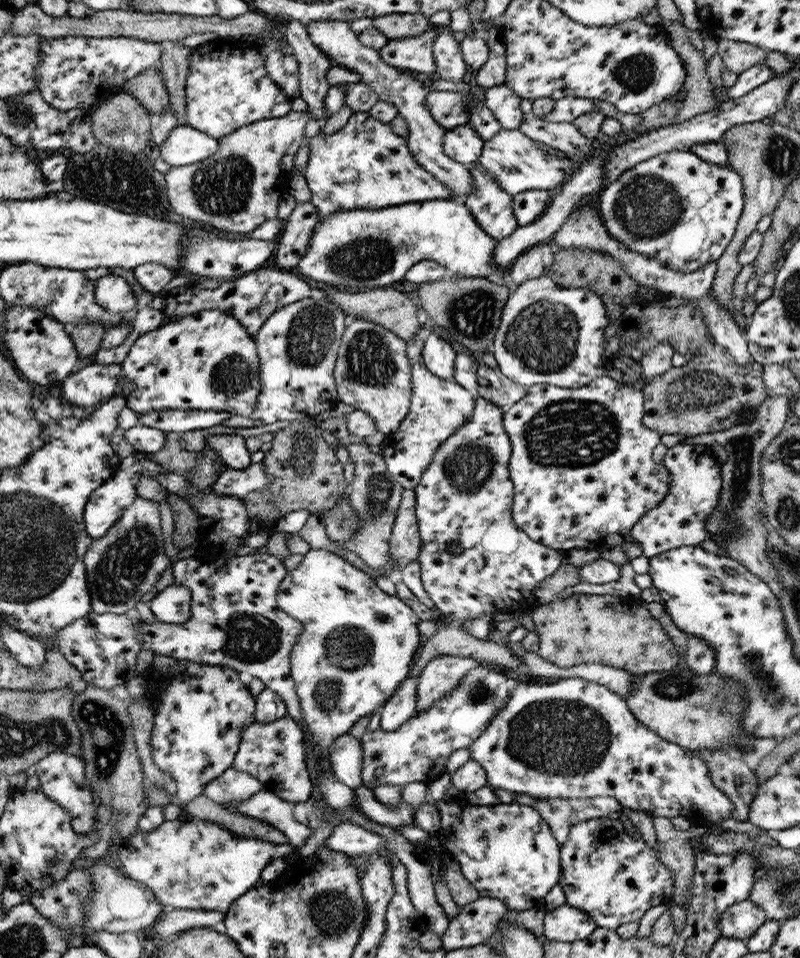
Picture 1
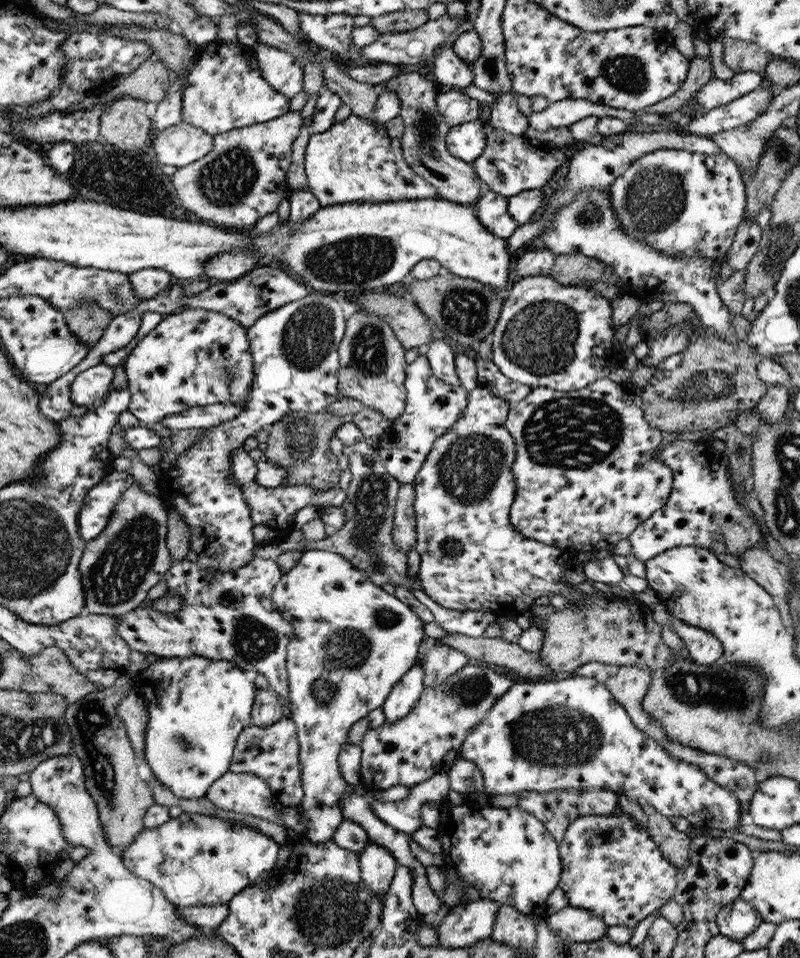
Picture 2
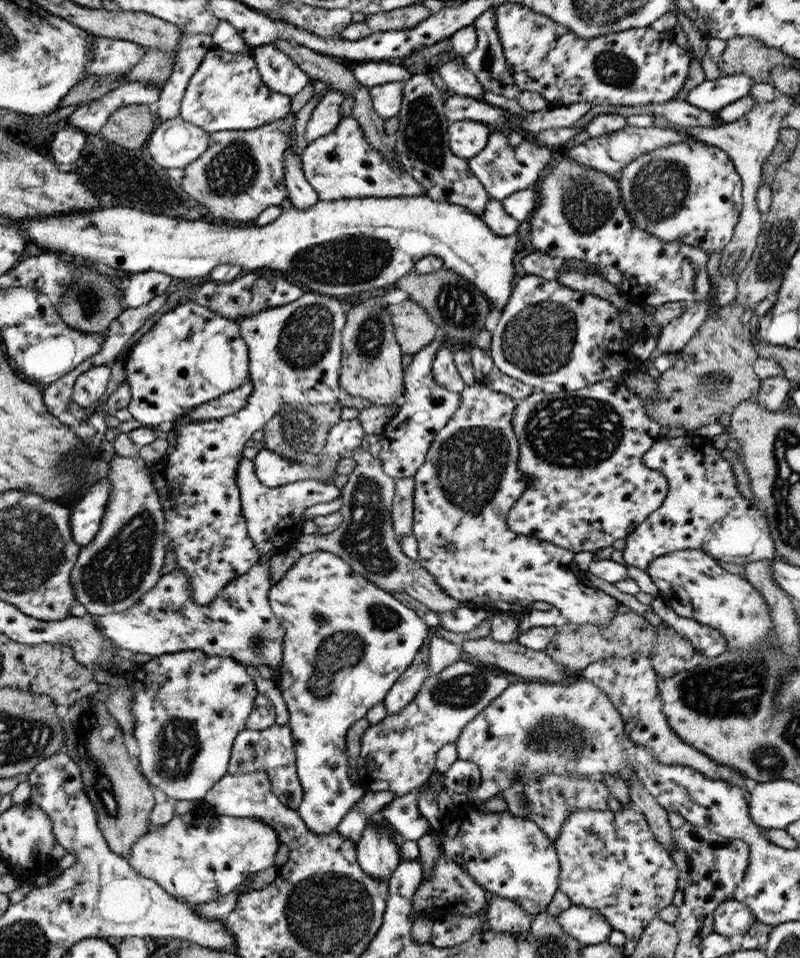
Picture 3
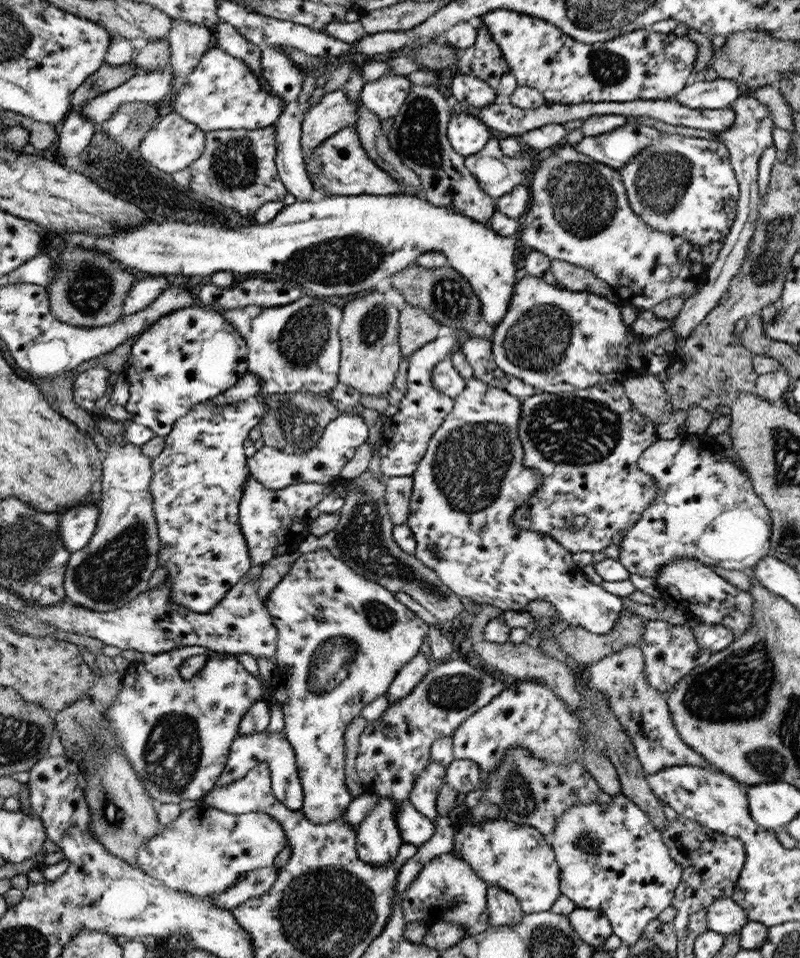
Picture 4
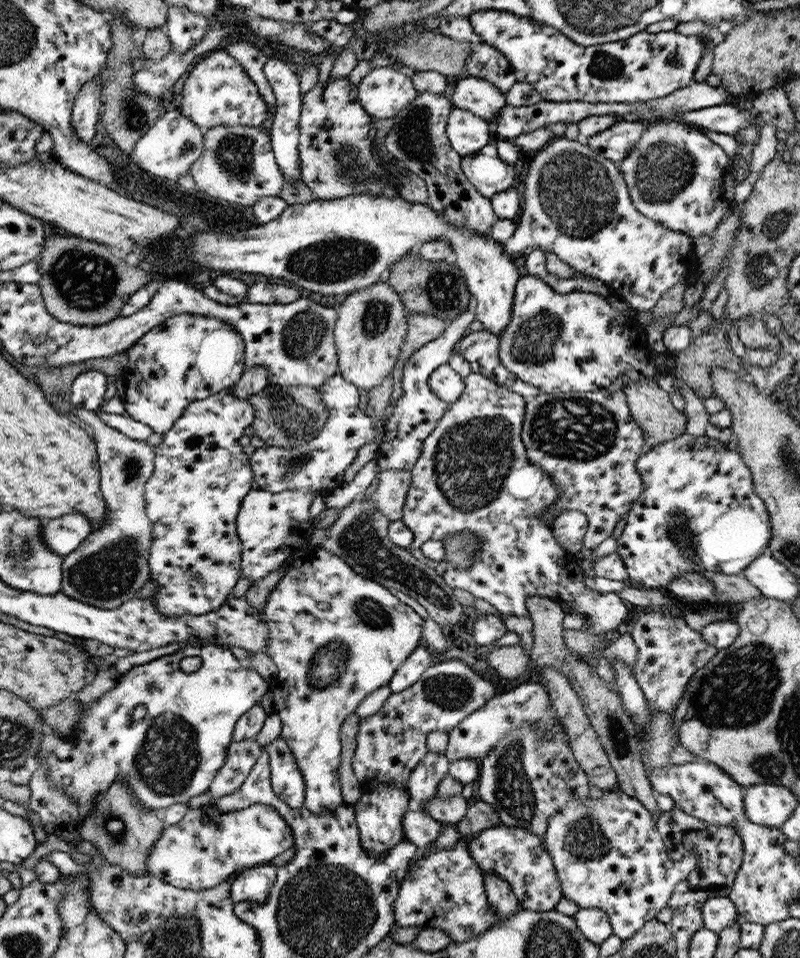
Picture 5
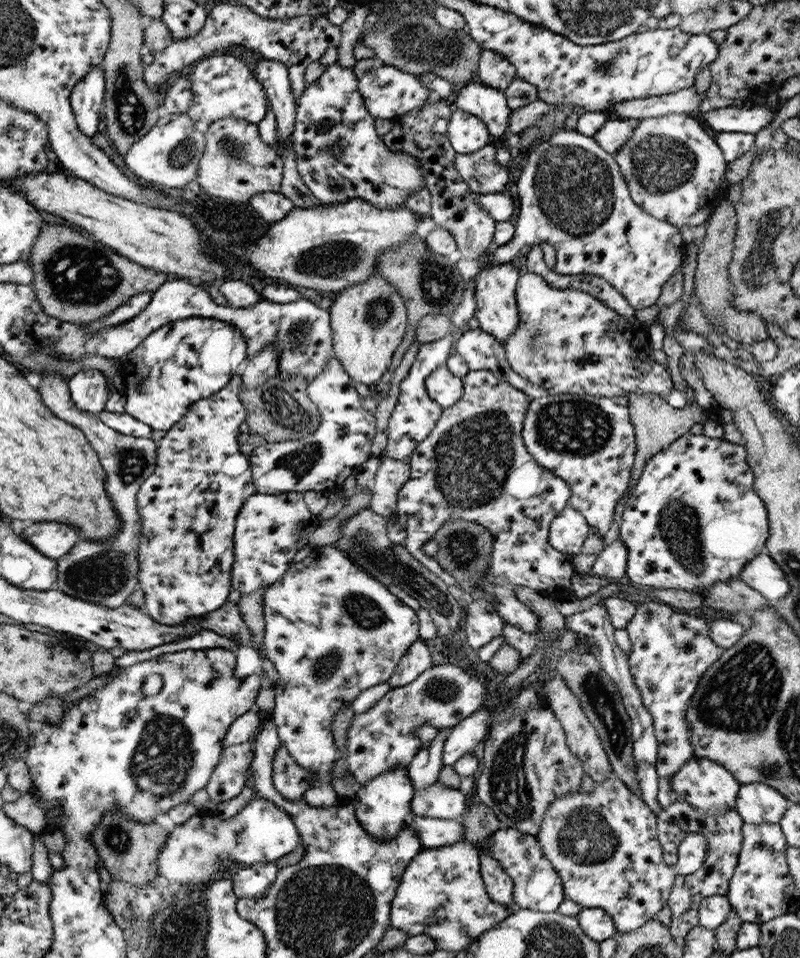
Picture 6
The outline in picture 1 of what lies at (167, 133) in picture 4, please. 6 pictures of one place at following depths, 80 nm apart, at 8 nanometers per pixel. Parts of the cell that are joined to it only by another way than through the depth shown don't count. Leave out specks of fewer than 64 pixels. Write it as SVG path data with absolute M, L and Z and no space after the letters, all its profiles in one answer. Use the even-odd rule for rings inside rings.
M189 124L178 125L160 146L159 158L171 167L186 166L213 156L219 147L217 137L192 128Z

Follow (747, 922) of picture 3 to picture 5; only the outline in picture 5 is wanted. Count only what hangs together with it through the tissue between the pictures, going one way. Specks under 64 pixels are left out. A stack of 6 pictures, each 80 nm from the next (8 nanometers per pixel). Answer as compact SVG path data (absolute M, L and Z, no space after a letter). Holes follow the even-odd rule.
M712 896L706 901L702 907L702 920L704 927L717 934L734 923L740 922L736 906L724 896Z

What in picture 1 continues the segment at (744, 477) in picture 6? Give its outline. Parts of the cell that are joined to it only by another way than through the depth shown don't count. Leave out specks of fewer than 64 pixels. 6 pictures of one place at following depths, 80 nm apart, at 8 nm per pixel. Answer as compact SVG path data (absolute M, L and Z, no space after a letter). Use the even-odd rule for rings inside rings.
M678 443L668 448L661 463L669 472L669 487L666 496L658 503L657 507L648 509L632 527L628 534L629 540L634 540L642 548L643 555L650 559L653 556L662 554L673 548L681 546L700 546L701 542L708 538L715 541L715 538L709 534L705 524L707 516L714 512L714 507L720 501L722 488L721 464L713 456L713 450L710 445Z

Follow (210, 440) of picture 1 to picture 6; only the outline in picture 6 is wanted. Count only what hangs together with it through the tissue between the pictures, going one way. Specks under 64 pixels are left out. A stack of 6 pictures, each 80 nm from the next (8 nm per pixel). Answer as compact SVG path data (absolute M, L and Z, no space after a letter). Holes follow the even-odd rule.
M256 492L249 496L237 516L233 536L236 563L231 572L232 589L239 590L242 595L249 595L276 583L289 570L296 552L309 543L310 535L321 523L316 515L310 513L304 501L304 493L271 495Z

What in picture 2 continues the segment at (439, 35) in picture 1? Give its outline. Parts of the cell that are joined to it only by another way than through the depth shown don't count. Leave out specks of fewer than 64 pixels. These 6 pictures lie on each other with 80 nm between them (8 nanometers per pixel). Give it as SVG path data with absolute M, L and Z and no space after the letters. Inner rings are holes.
M443 46L432 59L430 70L435 74L442 89L460 91L474 85L471 66L463 61L453 46Z

